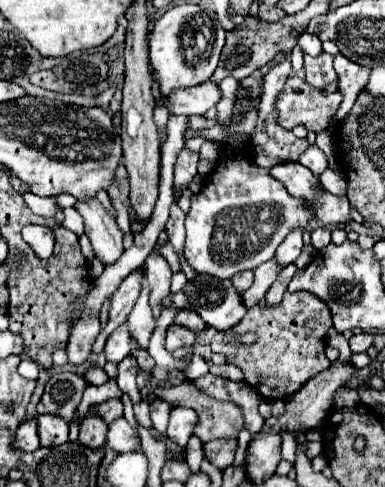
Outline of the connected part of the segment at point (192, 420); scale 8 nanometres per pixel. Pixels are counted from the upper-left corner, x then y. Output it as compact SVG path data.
M176 406L170 412L170 424L168 424L168 438L178 442L180 446L186 446L188 440L194 436L194 426L198 426L198 414L190 408Z

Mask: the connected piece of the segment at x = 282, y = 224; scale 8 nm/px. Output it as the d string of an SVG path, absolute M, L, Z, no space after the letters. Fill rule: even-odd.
M224 144L222 150L224 150L222 158L216 170L208 176L202 192L190 198L192 206L186 216L184 256L198 274L210 274L216 278L232 278L238 272L254 270L260 264L272 260L276 248L282 244L286 234L290 234L290 230L296 230L296 228L304 230L308 222L314 218L314 214L310 214L310 206L306 206L302 198L294 198L292 194L288 194L282 182L266 174L266 168L256 166L256 162L248 158L244 148L234 146L234 144Z

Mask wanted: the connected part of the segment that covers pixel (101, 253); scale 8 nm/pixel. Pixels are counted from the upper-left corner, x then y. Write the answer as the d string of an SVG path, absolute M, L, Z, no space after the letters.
M98 198L76 200L74 208L84 218L84 230L90 238L96 256L102 260L104 266L116 262L124 252L122 246L122 230L116 224L116 218L106 212Z

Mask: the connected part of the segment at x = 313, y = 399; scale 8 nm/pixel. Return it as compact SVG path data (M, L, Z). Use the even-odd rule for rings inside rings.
M336 360L328 370L320 372L318 376L314 376L312 380L308 380L306 386L304 386L302 390L298 390L298 392L286 402L286 414L284 414L284 416L280 416L280 418L268 418L262 430L264 430L264 432L274 432L274 434L280 434L280 430L286 430L286 432L290 432L290 434L298 434L298 432L306 432L306 430L316 428L316 426L318 426L318 428L324 426L324 422L326 422L328 414L330 414L330 406L332 406L330 398L334 396L334 392L336 392L338 388L342 388L342 386L352 378L354 370L356 370L356 368L354 368L352 362L340 362L340 360Z

